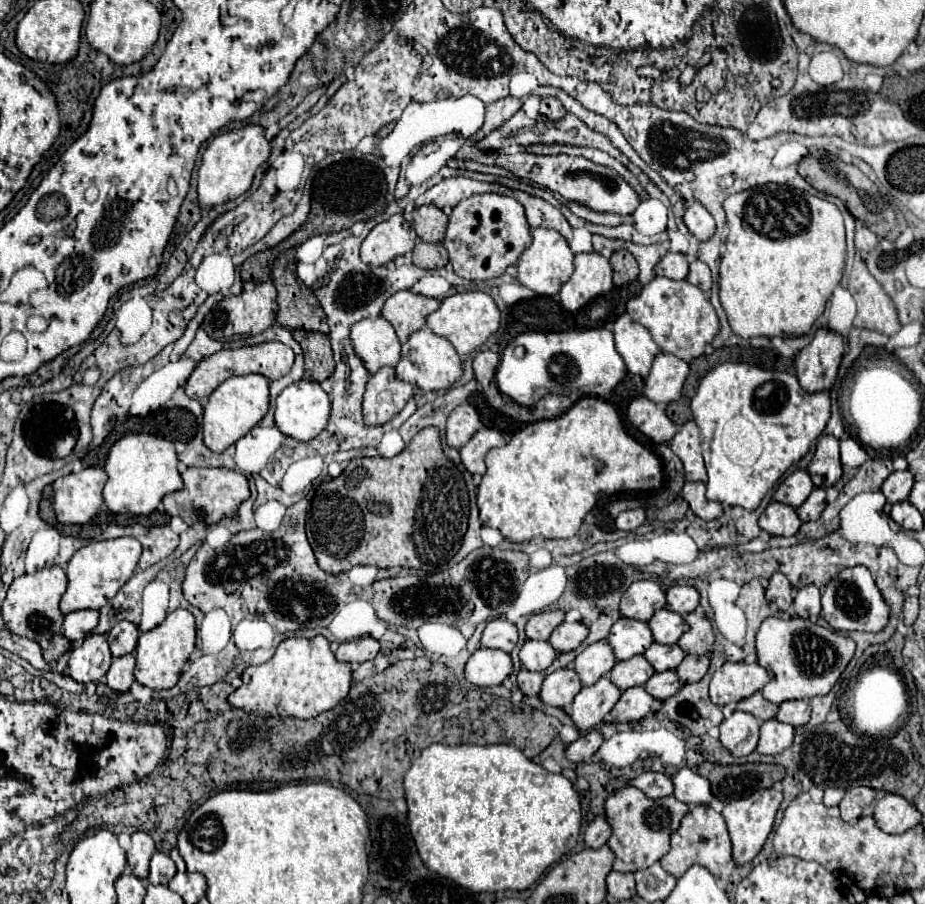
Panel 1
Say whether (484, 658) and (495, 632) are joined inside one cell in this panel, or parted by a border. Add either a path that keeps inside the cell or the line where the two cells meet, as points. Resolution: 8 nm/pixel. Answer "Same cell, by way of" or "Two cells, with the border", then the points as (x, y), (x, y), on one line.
Two cells, with the border (481, 646), (489, 647), (490, 649), (501, 649), (503, 652), (511, 653)

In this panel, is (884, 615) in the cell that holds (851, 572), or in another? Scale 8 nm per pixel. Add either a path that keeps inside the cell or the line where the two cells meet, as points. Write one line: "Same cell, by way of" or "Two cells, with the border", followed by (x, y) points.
Same cell, by way of (871, 592)

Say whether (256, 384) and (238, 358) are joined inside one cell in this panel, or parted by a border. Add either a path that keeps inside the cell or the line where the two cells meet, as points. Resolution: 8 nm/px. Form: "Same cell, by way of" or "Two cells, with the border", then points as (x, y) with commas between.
Two cells, with the border (203, 404), (216, 390), (216, 387), (230, 377), (260, 374), (267, 377), (269, 382)

